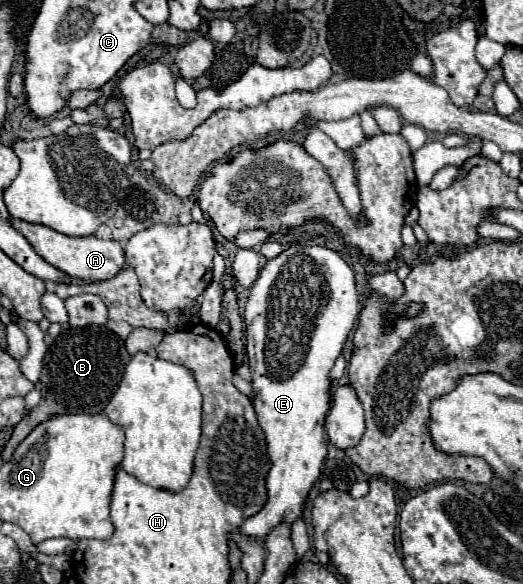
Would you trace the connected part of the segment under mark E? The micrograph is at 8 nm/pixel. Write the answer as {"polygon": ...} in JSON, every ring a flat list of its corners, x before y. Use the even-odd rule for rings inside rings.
{"polygon":[[288,247,278,257,266,261,260,271,258,281,250,289,246,303,244,323,246,323,246,355,252,371,254,387,254,409,260,427,266,435,268,455,272,459,272,469,266,477,268,501,260,513,246,519,240,531,244,535,264,539,268,531,280,521,292,523,302,515,304,499,320,475,322,461,326,457,324,443,324,417,330,409,330,381,328,371,340,357,342,347,358,319,360,299,356,291,356,281,352,269,340,255,328,247]]}

